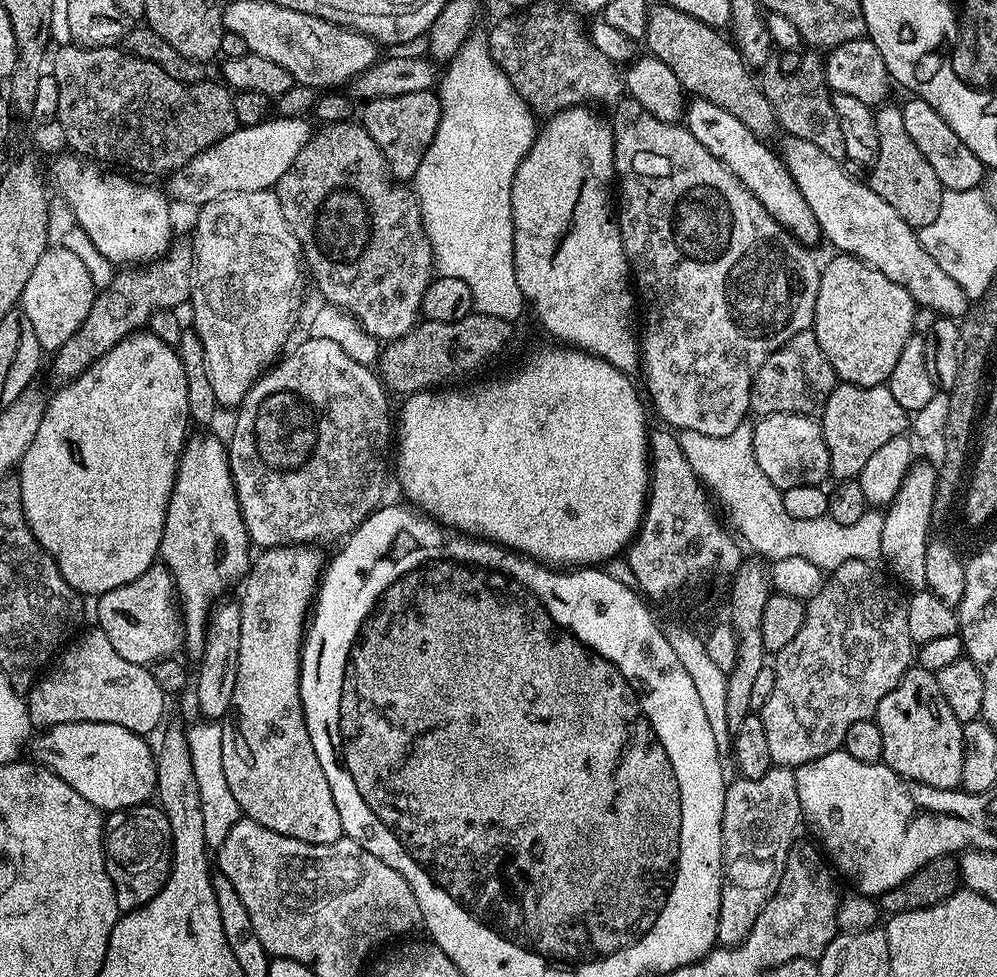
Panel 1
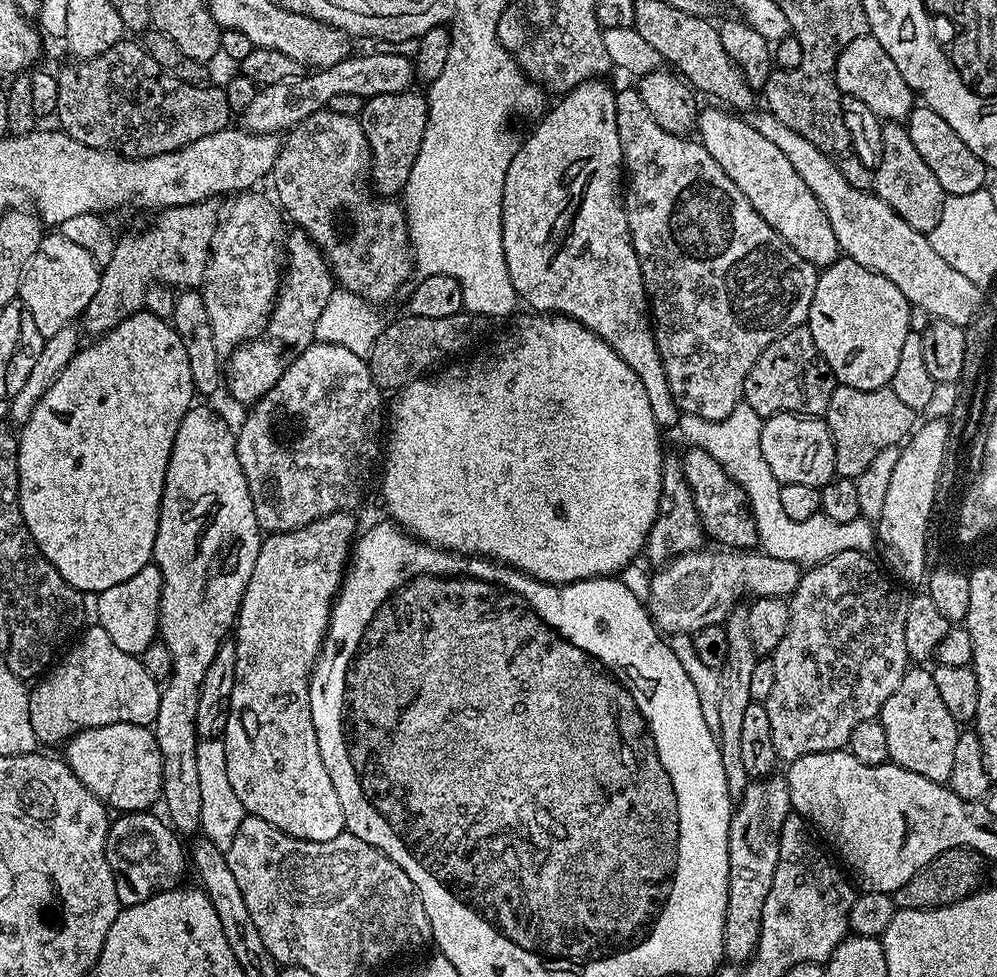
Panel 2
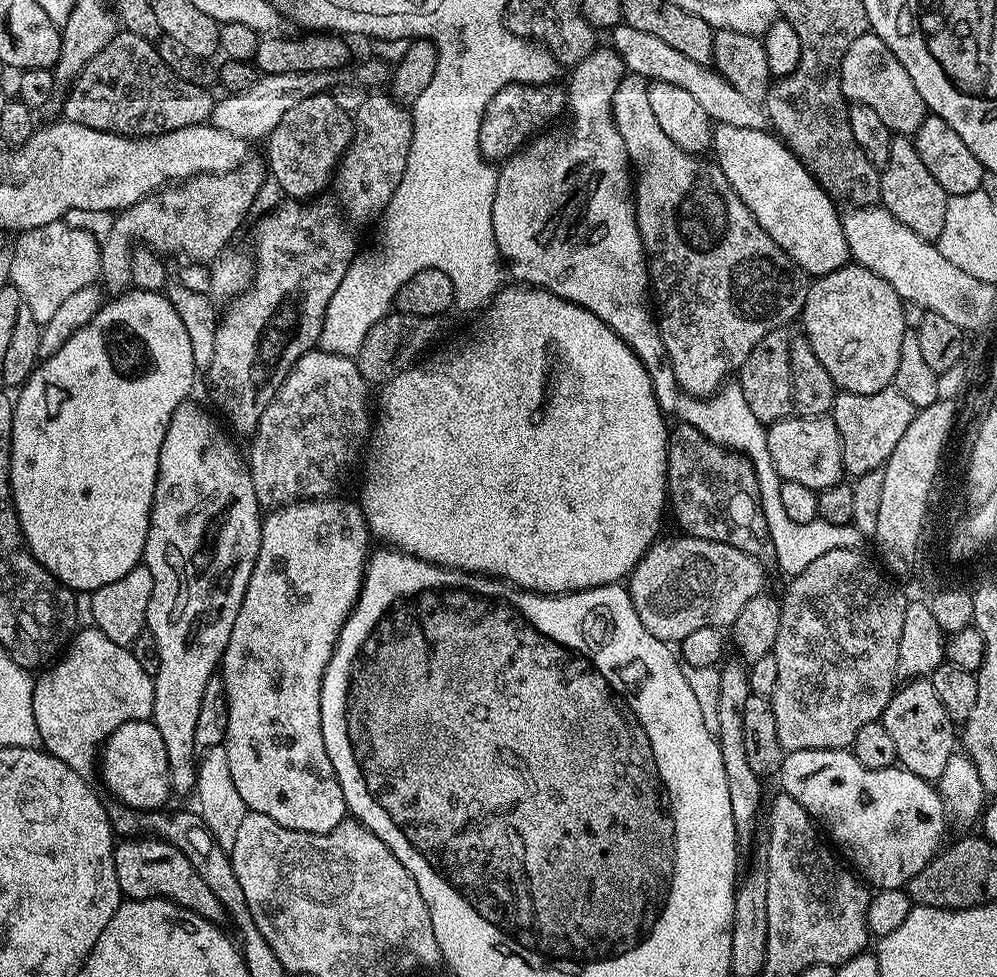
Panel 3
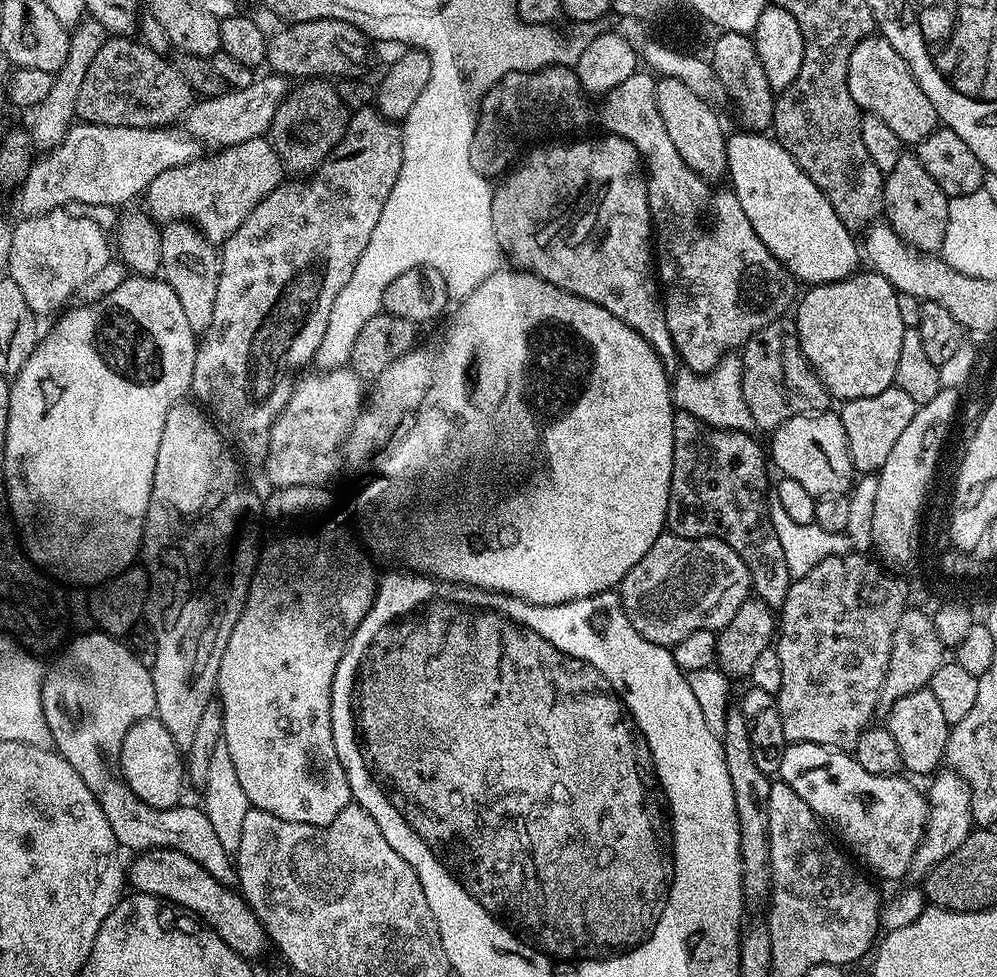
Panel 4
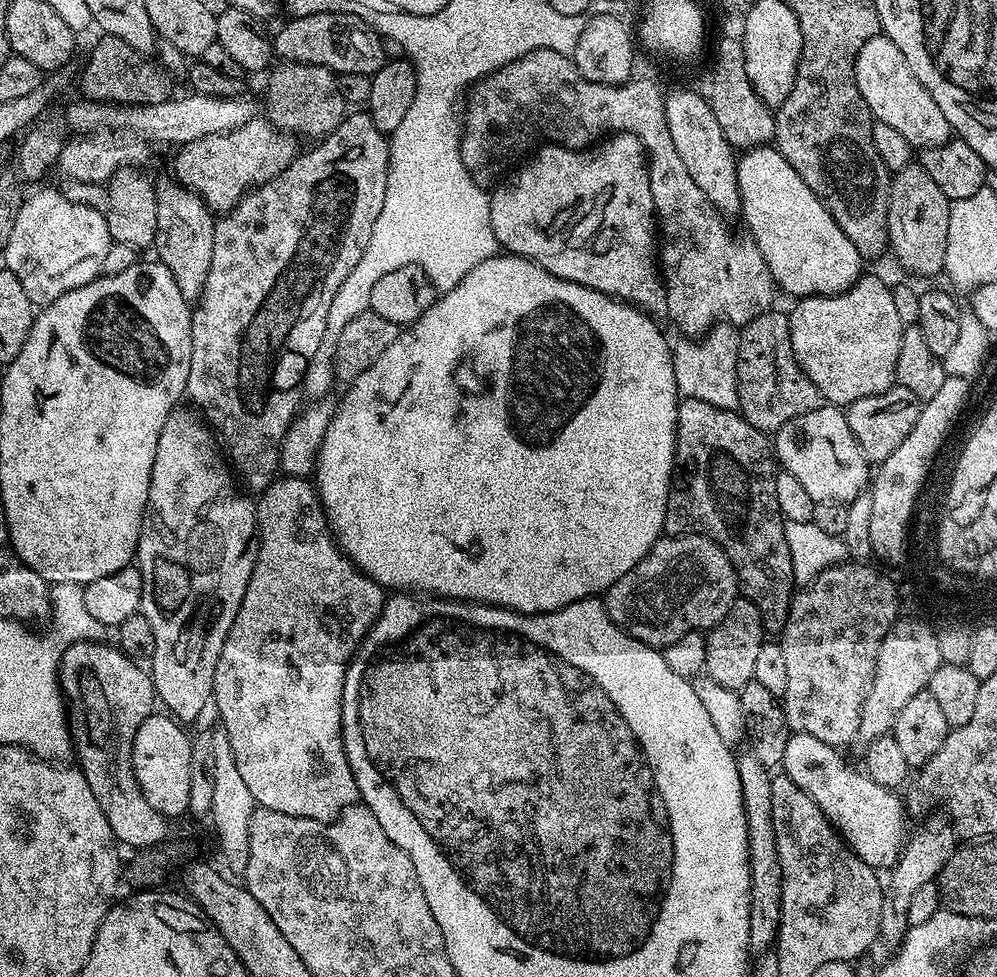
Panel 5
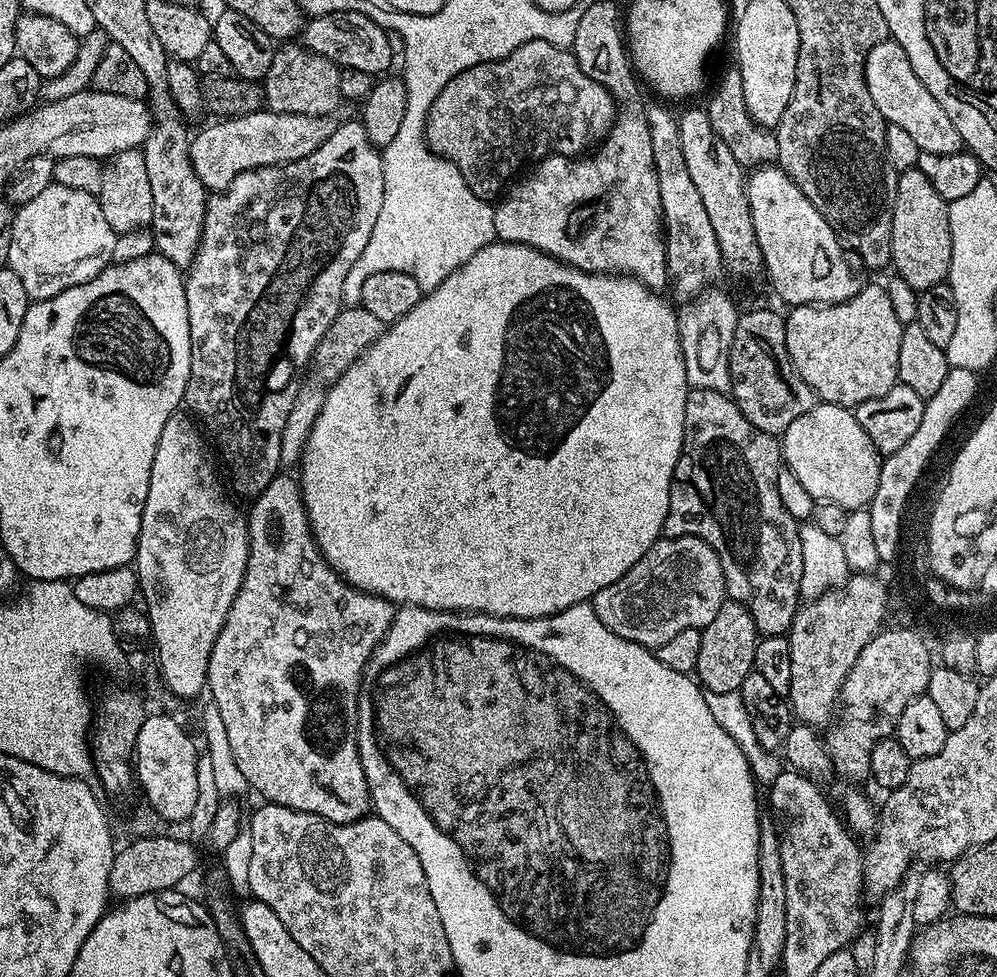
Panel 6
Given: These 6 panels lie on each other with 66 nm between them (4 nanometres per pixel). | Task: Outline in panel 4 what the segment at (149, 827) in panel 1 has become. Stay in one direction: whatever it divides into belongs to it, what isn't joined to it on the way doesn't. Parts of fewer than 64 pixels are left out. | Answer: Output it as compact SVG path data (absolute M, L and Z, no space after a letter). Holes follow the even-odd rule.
M154 848L139 853L135 859L136 861L132 865L129 863L126 868L127 883L133 884L131 887L135 891L157 896L178 908L183 908L189 914L195 914L239 956L260 956L264 952L264 947L269 947L270 941L264 934L263 926L239 891L206 874L206 870L202 870L202 866L194 862L194 858L173 848Z

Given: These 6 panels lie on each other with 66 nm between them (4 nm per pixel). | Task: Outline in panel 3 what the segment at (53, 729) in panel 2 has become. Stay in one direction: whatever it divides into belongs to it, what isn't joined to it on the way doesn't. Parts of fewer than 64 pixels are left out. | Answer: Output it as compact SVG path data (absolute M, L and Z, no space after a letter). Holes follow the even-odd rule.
M81 627L73 635L63 655L47 670L41 671L32 686L34 722L38 726L43 751L66 762L70 770L85 778L91 777L91 772L97 767L98 746L103 745L108 736L118 730L118 726L131 720L149 719L154 702L153 677L139 666L131 647L110 642L100 628L87 627Z

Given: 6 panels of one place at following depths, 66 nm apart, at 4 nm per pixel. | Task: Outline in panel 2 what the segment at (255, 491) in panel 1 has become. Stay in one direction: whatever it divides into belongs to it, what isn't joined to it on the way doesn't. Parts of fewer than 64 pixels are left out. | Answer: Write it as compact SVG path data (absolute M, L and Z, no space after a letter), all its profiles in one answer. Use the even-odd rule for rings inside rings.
M313 342L301 356L294 358L294 362L290 362L286 374L282 374L282 378L274 382L271 390L247 409L248 417L245 418L240 432L238 428L235 433L236 453L238 462L242 466L242 474L246 474L246 486L250 486L250 498L254 502L254 518L258 522L261 533L289 532L335 512L356 510L360 499L364 496L364 491L368 488L368 483L372 480L372 471L375 468L377 471L378 461L382 456L382 433L386 428L386 400L380 396L383 396L382 390L374 382L365 357L346 350L346 346Z

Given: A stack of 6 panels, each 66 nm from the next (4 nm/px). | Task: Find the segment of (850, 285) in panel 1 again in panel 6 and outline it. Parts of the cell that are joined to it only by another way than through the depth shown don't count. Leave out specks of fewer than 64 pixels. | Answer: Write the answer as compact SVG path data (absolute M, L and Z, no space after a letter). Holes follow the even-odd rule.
M865 283L846 302L837 304L798 304L792 313L784 316L786 326L786 350L794 370L810 386L810 390L823 403L837 404L843 408L855 409L870 398L882 398L898 382L898 346L902 346L904 325L898 322L894 310L890 307L888 289L883 283Z

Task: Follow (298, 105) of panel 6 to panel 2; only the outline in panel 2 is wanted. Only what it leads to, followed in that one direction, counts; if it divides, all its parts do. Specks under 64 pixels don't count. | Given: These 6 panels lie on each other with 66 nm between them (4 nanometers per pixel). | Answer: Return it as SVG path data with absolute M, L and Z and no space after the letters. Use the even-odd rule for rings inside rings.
M327 107L287 129L270 173L270 181L276 187L275 199L283 215L287 219L289 216L304 231L301 233L319 248L328 261L335 283L343 291L358 294L373 306L381 306L407 282L408 275L413 275L414 257L412 246L408 243L408 217L403 207L391 199L377 198L370 191L366 177L371 163L372 155L359 119L334 114Z

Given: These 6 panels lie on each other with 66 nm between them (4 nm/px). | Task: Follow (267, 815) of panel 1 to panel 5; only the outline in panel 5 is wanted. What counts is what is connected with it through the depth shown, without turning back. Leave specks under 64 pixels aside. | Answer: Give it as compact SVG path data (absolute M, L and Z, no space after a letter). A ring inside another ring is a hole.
M283 474L277 475L272 483L264 487L263 492L259 493L258 499L255 501L256 506L256 523L258 525L258 543L256 546L256 561L252 567L250 574L250 582L246 586L246 594L242 598L242 606L238 610L238 618L234 618L234 626L230 626L230 634L226 638L226 642L222 646L222 654L218 658L218 666L214 670L214 682L212 683L212 700L214 701L214 708L220 711L219 723L226 730L228 741L230 742L230 750L234 754L234 762L238 766L238 774L242 774L242 778L246 781L246 787L249 788L250 794L256 799L259 807L266 810L278 810L282 814L290 814L298 818L314 818L323 824L329 824L331 820L337 820L342 814L342 810L346 810L351 804L357 803L360 800L360 791L354 782L354 774L350 770L350 762L346 758L346 750L344 749L344 735L342 734L342 686L344 685L344 675L348 669L348 663L351 662L353 656L356 654L357 648L360 646L364 635L372 629L372 624L378 619L380 613L384 611L384 602L386 599L386 589L384 585L374 582L367 574L361 572L355 564L349 560L347 554L340 549L340 545L336 543L331 528L328 527L328 517L324 514L324 506L320 503L319 496L316 495L316 486L311 479L303 476L286 476Z

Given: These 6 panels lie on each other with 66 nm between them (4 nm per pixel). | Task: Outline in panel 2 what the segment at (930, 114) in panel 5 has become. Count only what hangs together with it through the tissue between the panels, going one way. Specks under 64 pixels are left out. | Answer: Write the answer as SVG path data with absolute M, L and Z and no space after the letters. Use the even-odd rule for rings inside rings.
M870 34L854 38L854 42L850 42L846 50L842 50L836 67L836 84L843 95L858 98L858 102L870 106L870 110L874 110L881 121L904 122L912 113L914 93L911 86L906 78L902 78L898 66L894 66L890 54L882 50L882 42L878 42Z

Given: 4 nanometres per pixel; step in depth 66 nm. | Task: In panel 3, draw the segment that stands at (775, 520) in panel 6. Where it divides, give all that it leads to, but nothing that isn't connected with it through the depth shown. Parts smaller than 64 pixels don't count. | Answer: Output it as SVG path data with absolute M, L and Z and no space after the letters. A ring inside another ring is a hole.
M683 422L677 425L677 428L671 429L668 438L668 500L671 515L673 512L680 523L679 531L686 536L697 536L703 540L734 546L734 550L742 550L761 562L771 561L774 546L770 530L766 526L766 514L760 505L758 478L754 474L752 463L744 453L723 448L718 442L706 438L706 434L702 434L694 426Z

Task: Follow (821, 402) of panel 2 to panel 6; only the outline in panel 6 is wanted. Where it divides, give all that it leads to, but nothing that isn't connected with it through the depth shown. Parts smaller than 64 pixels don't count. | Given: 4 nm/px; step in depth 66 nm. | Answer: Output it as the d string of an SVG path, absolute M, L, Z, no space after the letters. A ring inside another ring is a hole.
M756 308L753 312L741 311L734 326L734 342L730 342L730 378L732 386L730 395L735 400L738 410L758 430L769 432L779 437L794 422L794 418L802 418L806 410L818 403L818 397L802 382L802 378L794 370L790 362L790 354L786 350L786 326L781 313L771 312L768 308Z

